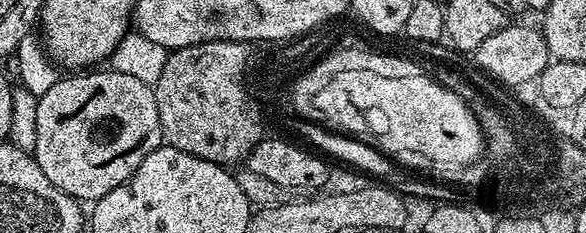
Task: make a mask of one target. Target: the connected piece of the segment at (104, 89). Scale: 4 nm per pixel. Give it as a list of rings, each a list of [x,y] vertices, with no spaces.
[[[81,71],[76,75],[62,76],[46,94],[38,96],[37,110],[35,111],[35,147],[31,151],[33,158],[39,163],[39,167],[43,167],[43,175],[47,175],[50,183],[59,187],[59,191],[77,198],[82,203],[95,203],[103,195],[107,195],[107,191],[115,191],[115,187],[124,183],[136,171],[139,163],[143,163],[143,159],[147,159],[147,155],[151,155],[151,151],[155,151],[163,143],[161,124],[159,123],[159,107],[153,94],[153,86],[142,83],[140,79],[135,79],[131,75],[112,71],[106,71],[106,73],[93,72],[97,71]]]

